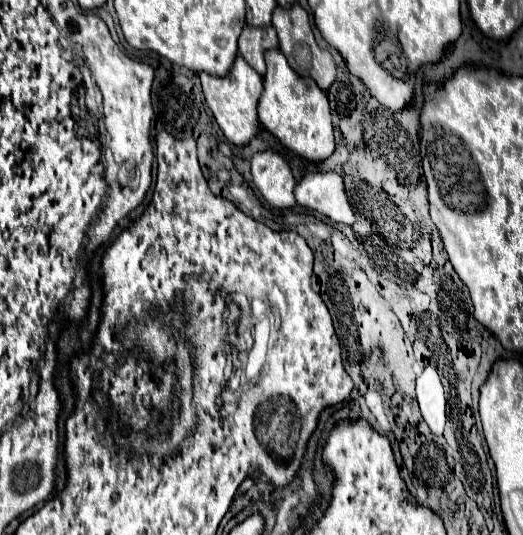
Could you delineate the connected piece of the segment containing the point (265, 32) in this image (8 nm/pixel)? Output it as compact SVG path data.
M245 26L245 30L239 36L239 54L249 62L249 66L257 74L265 74L265 50L277 48L277 32L273 26Z

